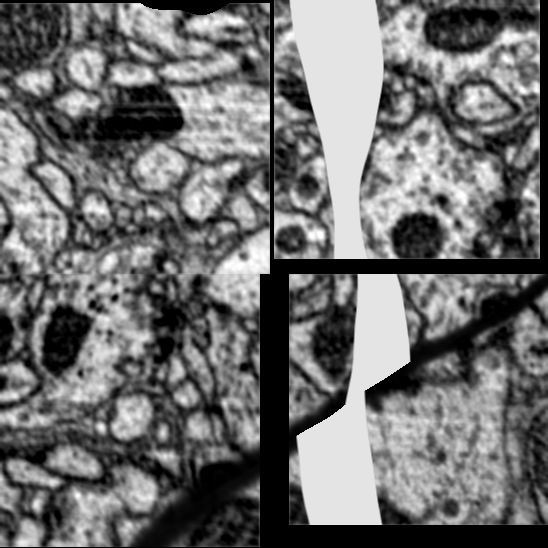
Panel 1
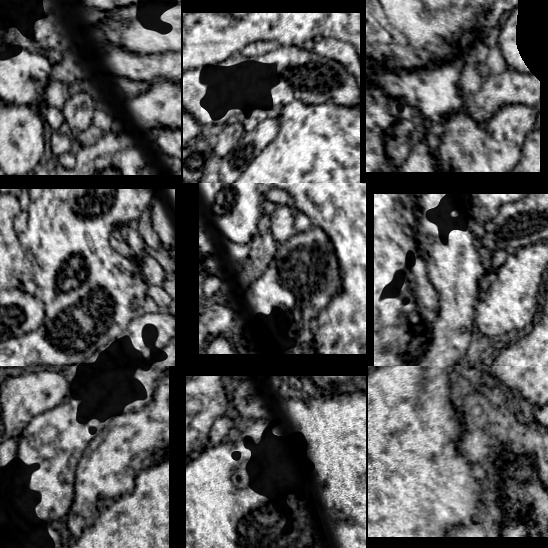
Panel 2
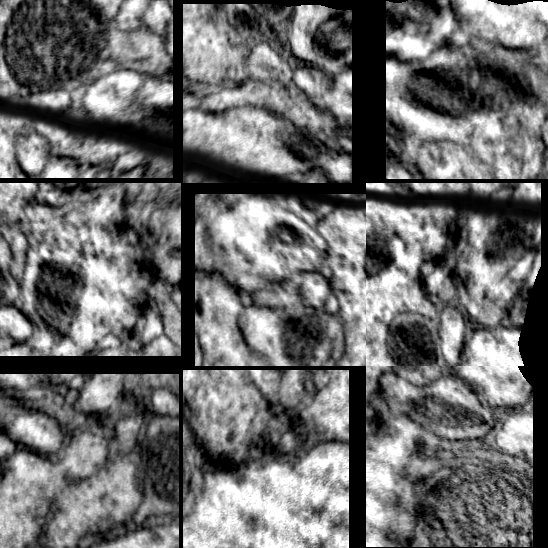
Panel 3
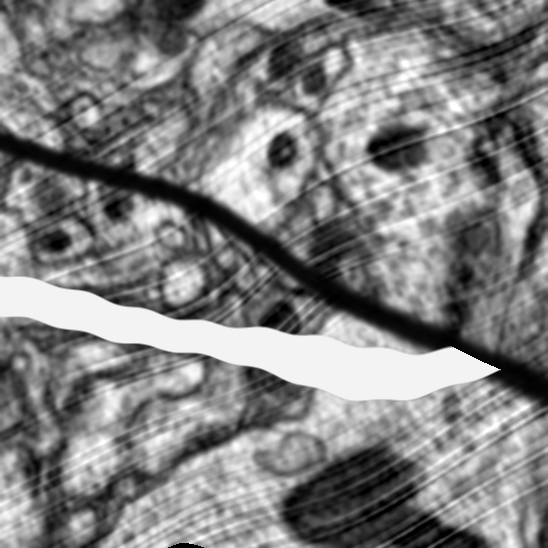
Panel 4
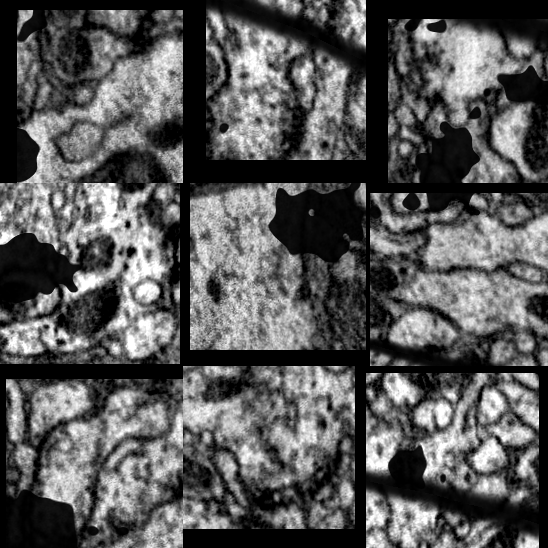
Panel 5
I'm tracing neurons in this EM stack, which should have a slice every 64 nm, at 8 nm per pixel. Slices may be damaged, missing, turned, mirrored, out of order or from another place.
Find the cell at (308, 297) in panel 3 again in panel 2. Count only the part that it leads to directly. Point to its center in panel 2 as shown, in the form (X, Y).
(282, 221)

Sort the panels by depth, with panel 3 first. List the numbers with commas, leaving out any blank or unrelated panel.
3, 1, 4, 5, 2

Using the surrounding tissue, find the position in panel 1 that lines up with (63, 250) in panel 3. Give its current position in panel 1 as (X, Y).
(82, 294)

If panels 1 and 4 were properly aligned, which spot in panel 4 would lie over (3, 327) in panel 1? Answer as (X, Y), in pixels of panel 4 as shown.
(61, 187)

